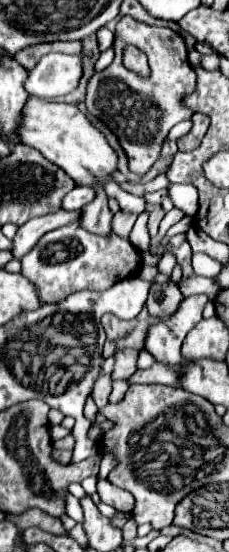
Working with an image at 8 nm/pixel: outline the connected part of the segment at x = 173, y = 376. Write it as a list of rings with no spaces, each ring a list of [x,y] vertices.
[[[153,364],[147,370],[137,370],[131,374],[129,384],[147,384],[147,382],[157,382],[157,384],[169,384],[169,386],[179,386],[179,370],[165,366],[165,364]]]

